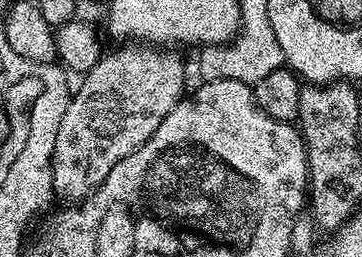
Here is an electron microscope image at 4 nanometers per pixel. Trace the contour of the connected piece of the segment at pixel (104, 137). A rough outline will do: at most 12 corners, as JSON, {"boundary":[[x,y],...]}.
{"boundary":[[159,47],[104,54],[52,152],[54,196],[79,203],[184,96]]}

